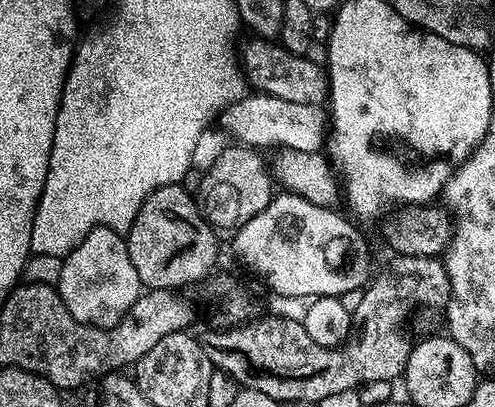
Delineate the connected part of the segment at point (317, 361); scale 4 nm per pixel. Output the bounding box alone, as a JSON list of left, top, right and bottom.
[203,319,345,383]

